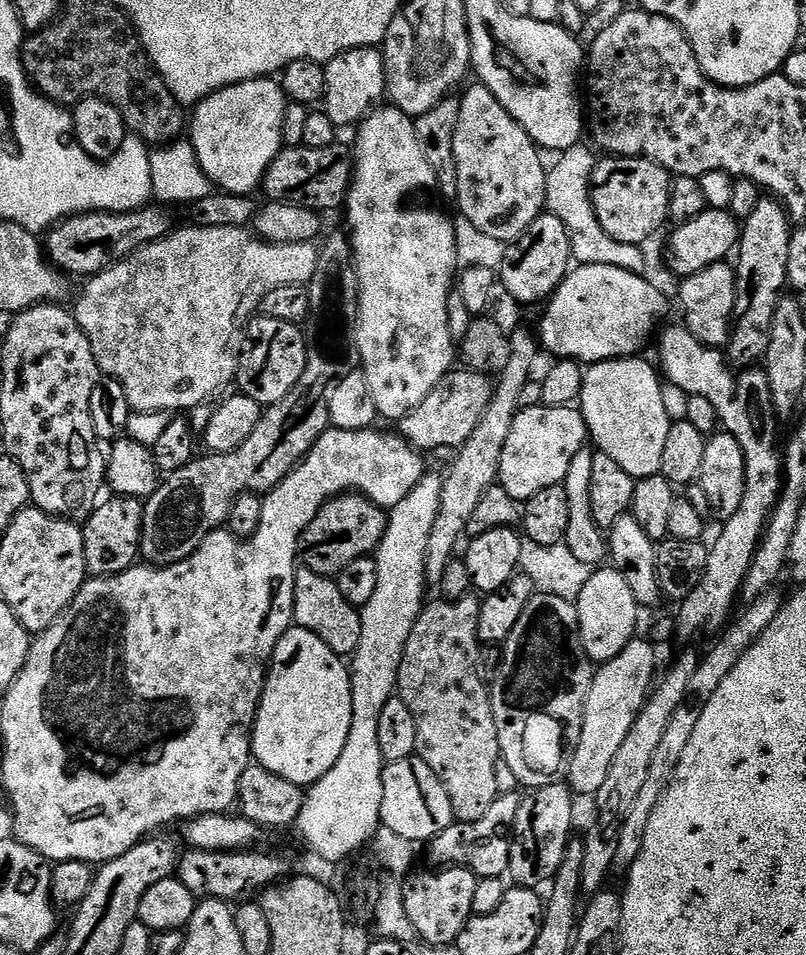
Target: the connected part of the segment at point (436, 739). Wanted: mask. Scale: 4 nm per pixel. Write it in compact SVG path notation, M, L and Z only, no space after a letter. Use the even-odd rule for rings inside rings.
M469 594L463 596L460 600L442 600L437 599L436 604L432 602L425 603L420 610L420 617L414 622L414 630L410 630L410 638L404 647L402 654L402 662L400 669L396 675L396 692L398 698L406 706L406 710L410 712L414 720L414 730L416 731L416 750L415 755L420 756L419 763L423 767L428 768L438 778L440 785L446 790L448 801L452 807L452 815L459 823L469 824L470 822L478 822L478 818L482 818L486 814L486 810L490 810L490 806L496 797L501 795L502 789L498 786L495 777L495 768L500 756L500 743L496 741L496 723L494 722L494 714L492 713L492 697L490 695L489 685L484 684L484 680L480 677L480 668L476 665L476 644L478 645L478 618L480 617L481 601L475 595Z

